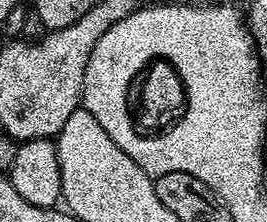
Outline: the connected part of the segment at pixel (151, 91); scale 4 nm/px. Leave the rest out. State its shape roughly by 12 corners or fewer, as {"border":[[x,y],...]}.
{"border":[[164,52],[130,78],[129,126],[141,134],[180,128],[192,88]]}

